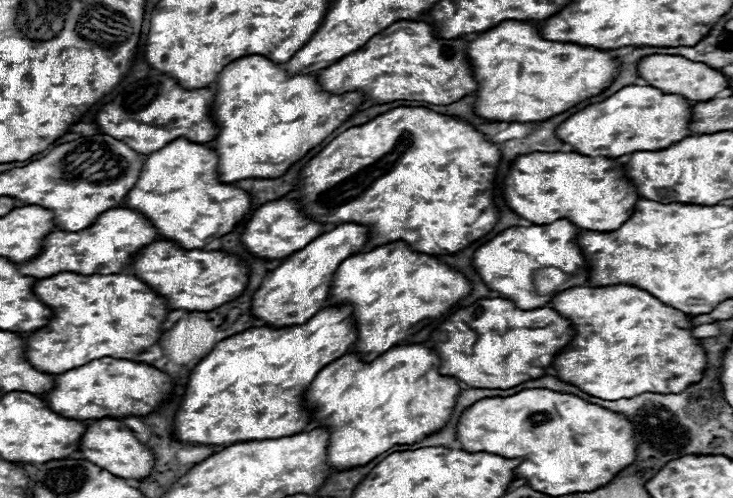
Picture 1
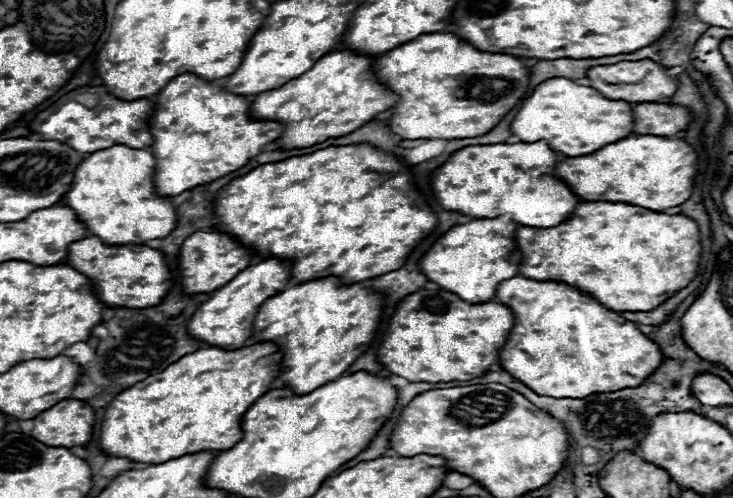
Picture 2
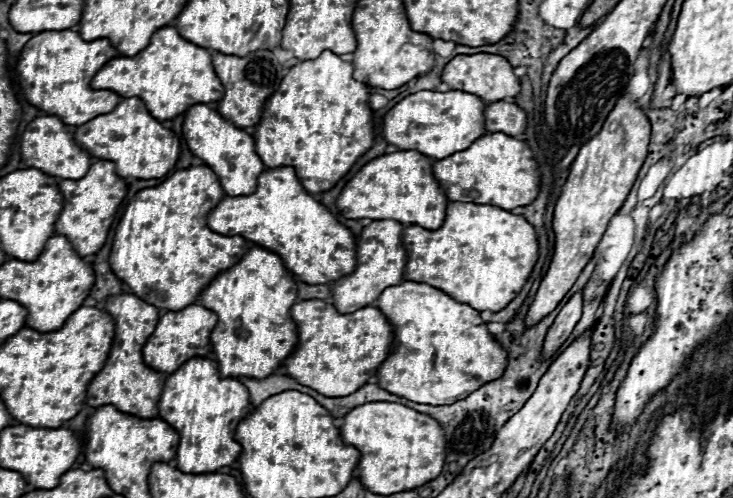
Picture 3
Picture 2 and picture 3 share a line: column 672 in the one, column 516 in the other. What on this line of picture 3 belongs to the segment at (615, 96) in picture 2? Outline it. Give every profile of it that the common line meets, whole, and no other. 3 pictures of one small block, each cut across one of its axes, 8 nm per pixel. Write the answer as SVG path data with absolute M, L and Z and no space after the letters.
M458 54L454 56L442 70L442 82L446 82L452 90L462 90L468 94L478 96L484 102L498 102L498 100L512 100L520 92L518 76L514 76L512 66L506 58L496 54Z

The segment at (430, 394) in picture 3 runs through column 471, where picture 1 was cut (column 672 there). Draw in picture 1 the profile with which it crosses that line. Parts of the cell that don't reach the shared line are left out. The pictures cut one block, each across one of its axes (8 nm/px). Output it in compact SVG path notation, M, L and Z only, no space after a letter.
M638 286L568 288L550 302L550 308L570 318L576 328L570 346L566 346L552 364L556 378L578 386L590 396L620 400L644 392L680 394L690 384L702 380L706 352L698 338L692 336L692 316L672 306L664 306L658 298Z

